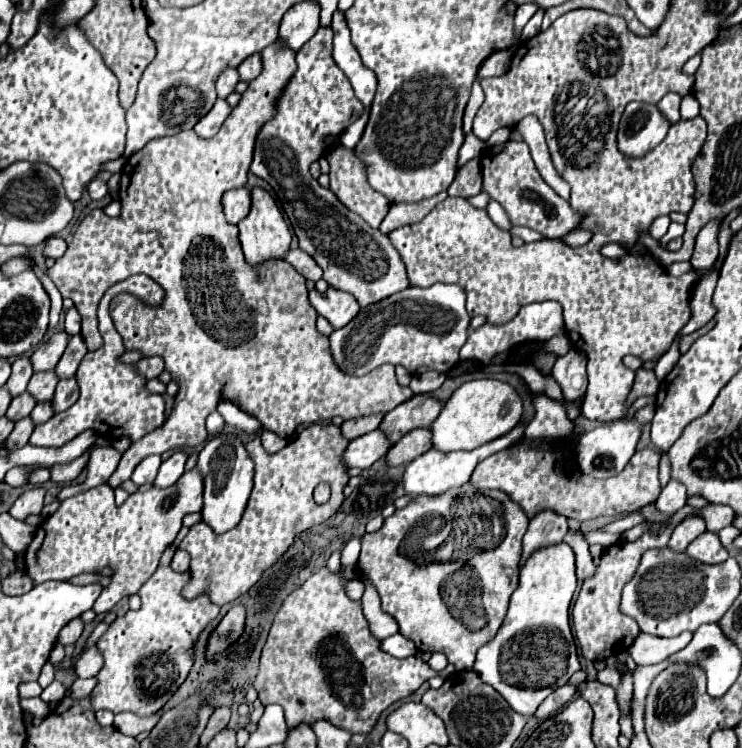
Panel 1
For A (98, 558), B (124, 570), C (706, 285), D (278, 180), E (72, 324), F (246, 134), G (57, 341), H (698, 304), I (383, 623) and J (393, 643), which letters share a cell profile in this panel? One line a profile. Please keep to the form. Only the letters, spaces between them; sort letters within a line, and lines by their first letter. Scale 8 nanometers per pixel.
A B
C H
D
E
F
G
I
J

